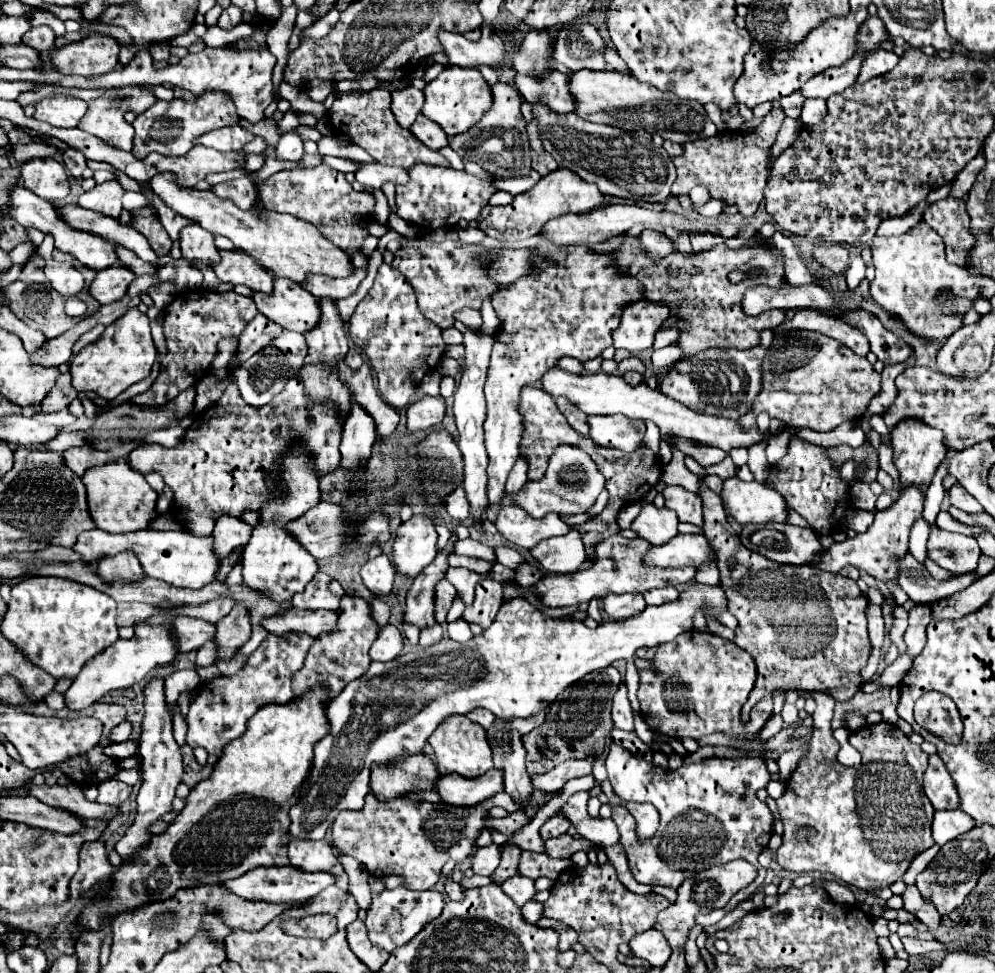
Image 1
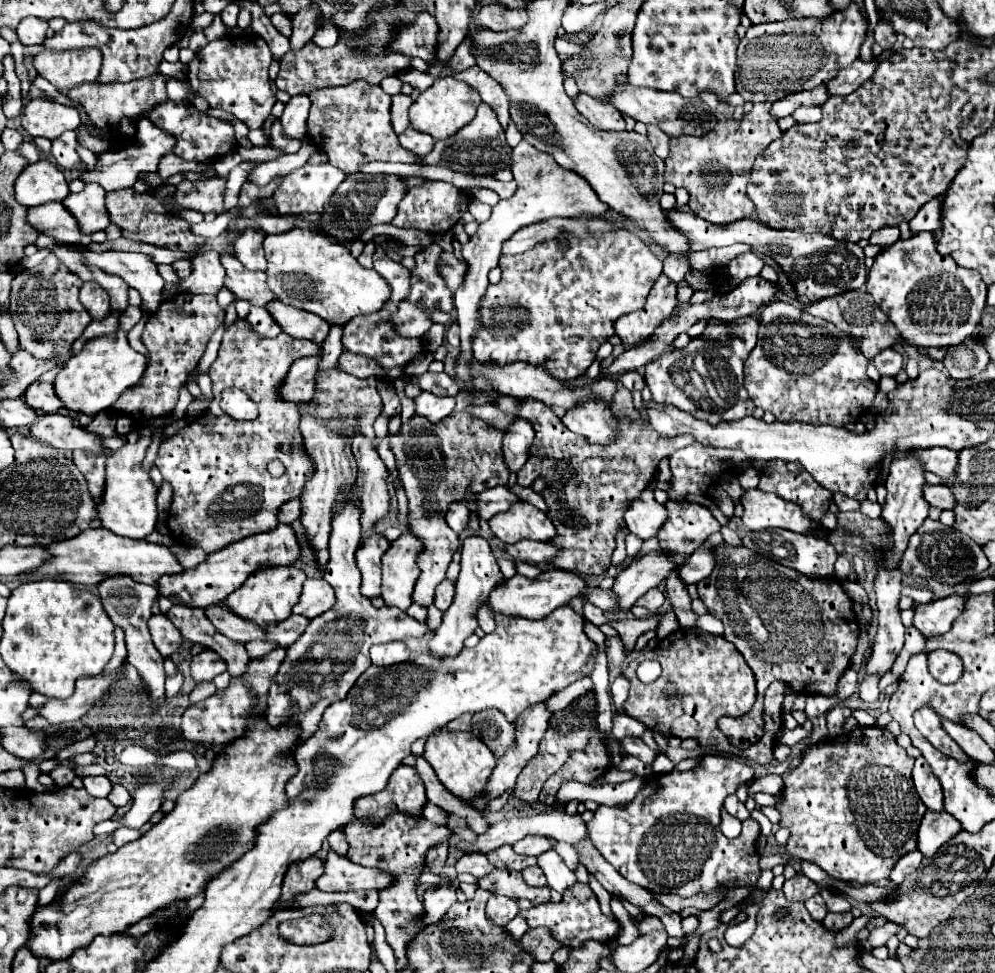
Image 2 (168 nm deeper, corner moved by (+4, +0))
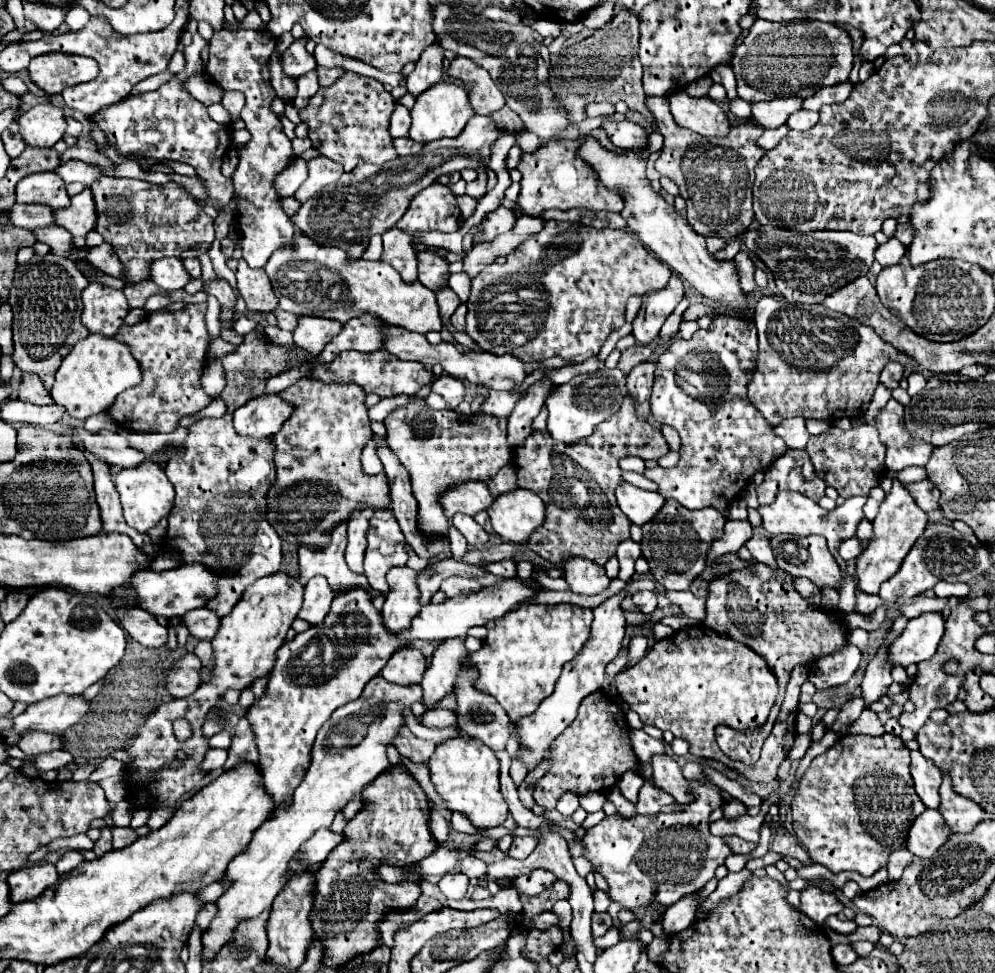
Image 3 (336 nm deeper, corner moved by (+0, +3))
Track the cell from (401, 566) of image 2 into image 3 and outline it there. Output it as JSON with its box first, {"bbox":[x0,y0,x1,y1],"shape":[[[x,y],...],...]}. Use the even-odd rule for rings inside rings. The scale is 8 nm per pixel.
{"bbox":[381,566,421,632],"shape":[[[393,566],[387,572],[387,582],[389,594],[383,604],[381,616],[389,632],[399,632],[401,628],[409,628],[409,622],[421,610],[417,572],[409,566]]]}

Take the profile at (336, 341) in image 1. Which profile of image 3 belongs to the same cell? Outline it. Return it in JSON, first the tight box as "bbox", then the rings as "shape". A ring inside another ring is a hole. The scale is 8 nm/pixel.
{"bbox":[233,394,293,438],"shape":[[[279,394],[253,398],[233,412],[237,432],[253,438],[267,438],[281,430],[281,424],[291,416],[293,404]]]}

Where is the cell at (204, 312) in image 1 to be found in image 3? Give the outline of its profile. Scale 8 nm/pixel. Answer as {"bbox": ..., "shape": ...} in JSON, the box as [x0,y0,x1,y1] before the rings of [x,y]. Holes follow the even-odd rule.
{"bbox":[109,302,211,432],"shape":[[[207,302],[189,304],[177,312],[153,312],[135,326],[121,326],[115,338],[131,346],[133,356],[141,364],[143,380],[125,390],[111,404],[109,414],[121,428],[133,432],[173,432],[179,418],[203,410],[211,396],[201,392],[199,376],[205,368],[205,352],[209,334],[205,330]]]}

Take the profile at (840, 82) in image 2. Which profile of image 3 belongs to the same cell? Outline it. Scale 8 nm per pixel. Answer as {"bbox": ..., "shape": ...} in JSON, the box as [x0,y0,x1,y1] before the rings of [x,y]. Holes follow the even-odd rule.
{"bbox":[803,80,853,110],"shape":[[[849,80],[841,82],[841,84],[835,84],[835,86],[819,88],[813,96],[805,98],[803,108],[807,108],[807,110],[819,110],[823,104],[839,104],[839,102],[849,98],[851,90],[853,90],[853,84]]]}

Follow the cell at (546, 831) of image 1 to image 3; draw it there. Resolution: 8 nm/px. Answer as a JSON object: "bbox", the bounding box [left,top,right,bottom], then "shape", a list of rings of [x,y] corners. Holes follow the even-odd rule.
{"bbox":[509,836,537,860],"shape":[[[525,836],[525,838],[513,838],[513,844],[509,848],[509,856],[511,858],[517,858],[517,860],[523,860],[527,858],[537,846],[537,838],[533,836]]]}

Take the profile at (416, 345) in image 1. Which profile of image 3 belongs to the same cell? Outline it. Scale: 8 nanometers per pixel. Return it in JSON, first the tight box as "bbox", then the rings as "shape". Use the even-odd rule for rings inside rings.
{"bbox":[381,228,417,282],"shape":[[[389,228],[389,232],[383,234],[381,260],[391,264],[405,282],[417,280],[417,254],[407,232],[401,232],[399,228]]]}

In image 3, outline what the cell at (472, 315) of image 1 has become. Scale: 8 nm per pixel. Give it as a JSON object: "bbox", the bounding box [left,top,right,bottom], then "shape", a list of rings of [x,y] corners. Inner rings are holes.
{"bbox":[265,230,441,334],"shape":[[[299,230],[295,232],[291,246],[283,246],[271,255],[267,266],[265,266],[265,272],[271,278],[273,292],[279,300],[279,308],[287,310],[295,316],[321,316],[321,318],[333,318],[333,320],[345,324],[353,316],[371,312],[371,314],[381,316],[389,324],[401,326],[409,332],[427,334],[429,330],[441,330],[441,316],[439,316],[435,292],[429,290],[427,286],[423,286],[419,280],[415,280],[411,284],[403,282],[399,272],[381,260],[377,260],[377,262],[363,260],[363,258],[349,260],[349,254],[343,248],[321,246]]]}

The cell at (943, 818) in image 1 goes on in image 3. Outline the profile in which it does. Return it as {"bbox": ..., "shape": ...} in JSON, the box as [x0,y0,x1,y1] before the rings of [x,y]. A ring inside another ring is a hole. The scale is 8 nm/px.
{"bbox":[907,810,951,858],"shape":[[[925,810],[909,828],[907,850],[911,850],[919,858],[931,858],[945,844],[949,834],[951,828],[945,824],[941,812]]]}

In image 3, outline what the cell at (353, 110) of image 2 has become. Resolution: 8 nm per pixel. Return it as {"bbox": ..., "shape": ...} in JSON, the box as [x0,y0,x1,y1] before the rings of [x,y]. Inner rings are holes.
{"bbox":[299,72,397,172],"shape":[[[349,72],[329,88],[319,88],[309,100],[309,106],[299,112],[299,116],[309,128],[313,148],[321,156],[343,164],[345,172],[349,172],[359,164],[359,160],[383,164],[397,158],[397,150],[389,134],[389,118],[393,108],[395,98],[383,88],[379,80]]]}

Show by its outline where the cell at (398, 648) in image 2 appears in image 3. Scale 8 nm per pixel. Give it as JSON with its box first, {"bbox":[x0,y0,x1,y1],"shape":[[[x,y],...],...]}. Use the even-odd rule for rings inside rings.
{"bbox":[381,646,425,684],"shape":[[[405,646],[393,652],[389,662],[383,666],[381,676],[393,684],[419,684],[425,668],[425,656],[413,646]]]}

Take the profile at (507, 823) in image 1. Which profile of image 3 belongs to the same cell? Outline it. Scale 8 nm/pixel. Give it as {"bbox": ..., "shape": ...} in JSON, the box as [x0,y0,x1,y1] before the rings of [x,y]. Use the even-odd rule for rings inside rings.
{"bbox":[395,728,435,764],"shape":[[[405,728],[405,732],[401,732],[401,740],[397,740],[395,748],[401,752],[401,756],[409,758],[415,764],[423,764],[429,760],[429,756],[435,750],[435,744],[429,740],[421,740],[417,736],[411,734],[409,728]]]}

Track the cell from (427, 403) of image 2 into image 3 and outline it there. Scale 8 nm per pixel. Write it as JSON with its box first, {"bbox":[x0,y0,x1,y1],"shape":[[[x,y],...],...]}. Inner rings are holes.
{"bbox":[431,374,465,408],"shape":[[[441,374],[433,386],[431,386],[431,392],[437,392],[443,396],[443,400],[451,406],[451,408],[457,408],[463,398],[465,398],[465,386],[459,378],[453,378],[449,374]]]}

